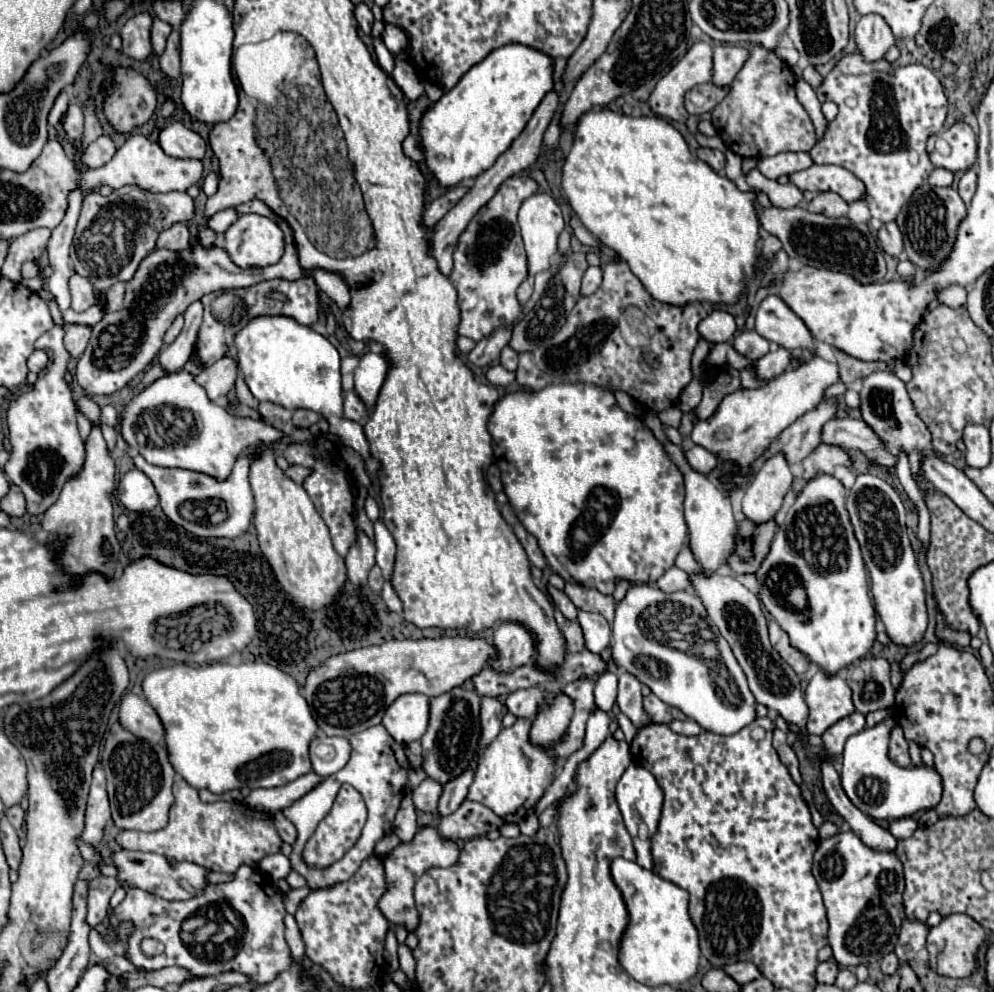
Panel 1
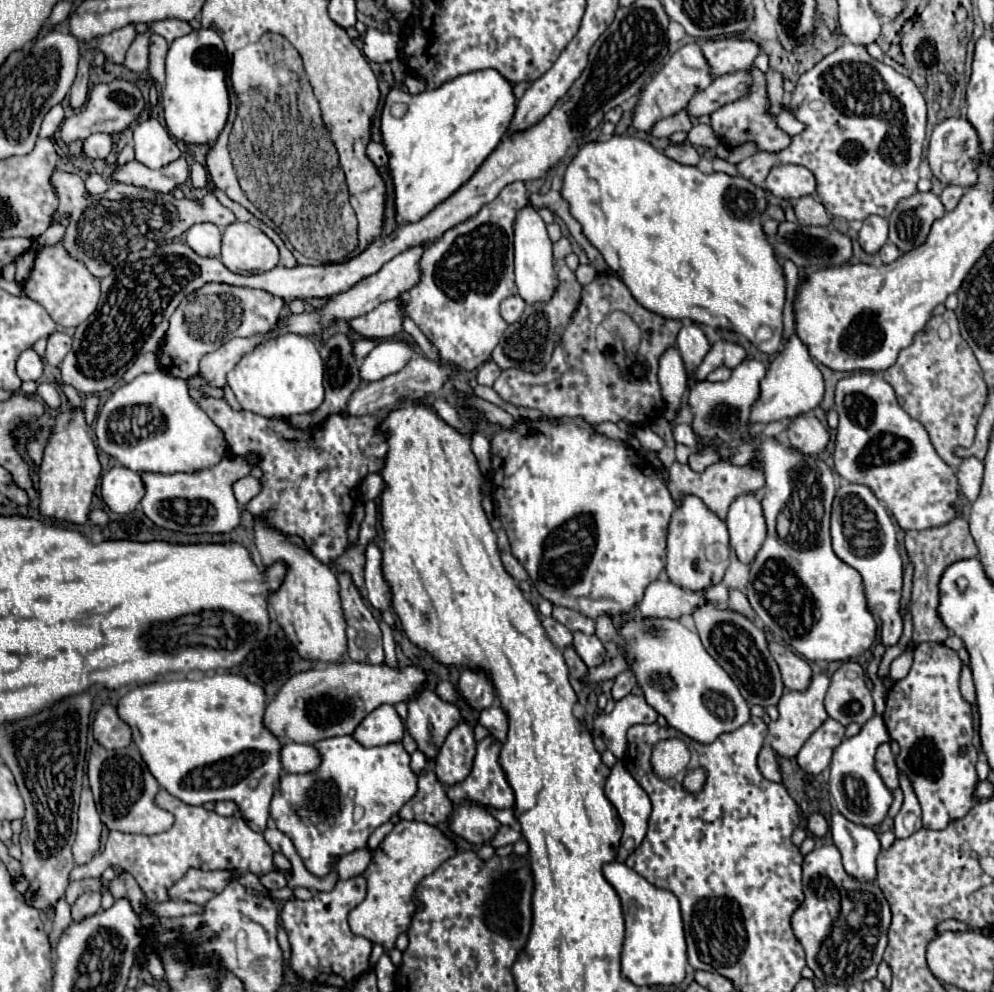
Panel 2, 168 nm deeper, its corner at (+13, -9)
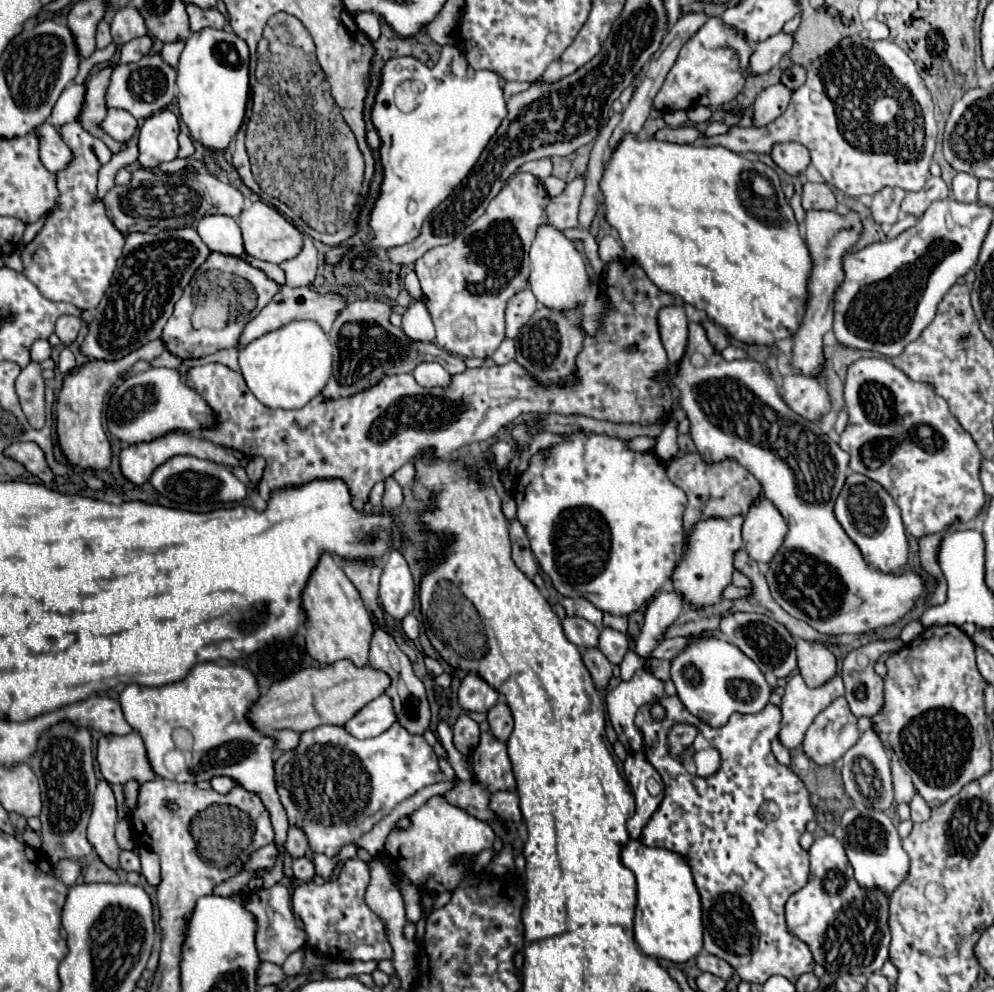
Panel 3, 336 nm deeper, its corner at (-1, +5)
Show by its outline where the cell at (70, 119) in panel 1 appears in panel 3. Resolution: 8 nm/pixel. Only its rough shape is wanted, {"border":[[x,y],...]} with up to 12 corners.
{"border":[[160,55],[118,63],[106,107],[146,119],[174,97]]}

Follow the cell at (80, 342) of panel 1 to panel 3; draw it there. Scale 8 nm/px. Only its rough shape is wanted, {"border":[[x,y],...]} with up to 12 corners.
{"border":[[60,317],[56,335],[64,345],[76,341],[80,317]]}

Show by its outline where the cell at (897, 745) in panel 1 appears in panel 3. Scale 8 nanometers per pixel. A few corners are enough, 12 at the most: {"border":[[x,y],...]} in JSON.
{"border":[[892,753],[892,781],[896,803],[910,803],[914,785]]}

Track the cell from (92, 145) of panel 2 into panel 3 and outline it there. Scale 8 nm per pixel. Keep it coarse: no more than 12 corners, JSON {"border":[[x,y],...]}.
{"border":[[110,109],[100,125],[112,139],[126,143],[138,121],[122,109]]}

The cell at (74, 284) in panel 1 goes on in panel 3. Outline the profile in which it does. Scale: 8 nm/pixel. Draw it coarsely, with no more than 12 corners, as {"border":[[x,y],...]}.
{"border":[[78,121],[60,201],[22,249],[52,301],[94,309],[124,235],[94,201],[112,151]]}

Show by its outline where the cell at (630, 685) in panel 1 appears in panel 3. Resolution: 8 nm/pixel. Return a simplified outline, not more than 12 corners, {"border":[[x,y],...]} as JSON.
{"border":[[686,637],[662,641],[650,657],[672,659],[686,645]]}

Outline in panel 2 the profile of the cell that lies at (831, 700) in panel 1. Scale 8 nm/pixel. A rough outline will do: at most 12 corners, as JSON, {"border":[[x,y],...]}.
{"border":[[814,675],[808,691],[788,691],[766,741],[796,757],[828,719],[830,679]]}

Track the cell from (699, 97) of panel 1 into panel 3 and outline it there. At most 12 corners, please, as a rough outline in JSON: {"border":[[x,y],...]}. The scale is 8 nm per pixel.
{"border":[[784,31],[756,45],[748,73],[768,73],[792,47]]}

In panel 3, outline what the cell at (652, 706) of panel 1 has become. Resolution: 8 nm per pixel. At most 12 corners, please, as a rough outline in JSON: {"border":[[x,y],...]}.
{"border":[[638,669],[606,695],[610,723],[626,751],[642,749],[638,707],[656,703],[664,683]]}

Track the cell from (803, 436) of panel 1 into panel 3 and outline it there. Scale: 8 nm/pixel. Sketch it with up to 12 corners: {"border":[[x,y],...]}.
{"border":[[686,453],[666,473],[700,519],[746,515],[760,481],[736,459]]}

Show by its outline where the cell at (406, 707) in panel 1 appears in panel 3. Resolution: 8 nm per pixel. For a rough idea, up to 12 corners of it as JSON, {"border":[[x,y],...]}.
{"border":[[380,695],[344,727],[354,737],[378,737],[398,717]]}

